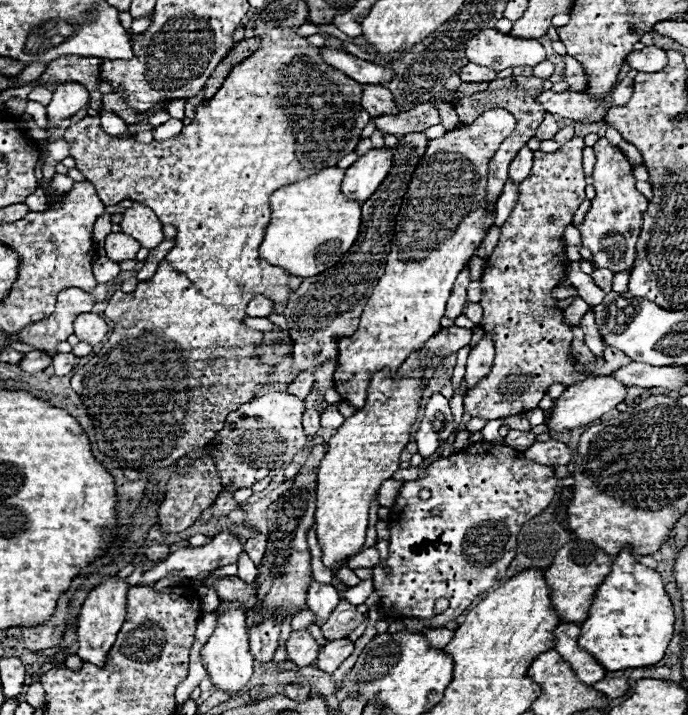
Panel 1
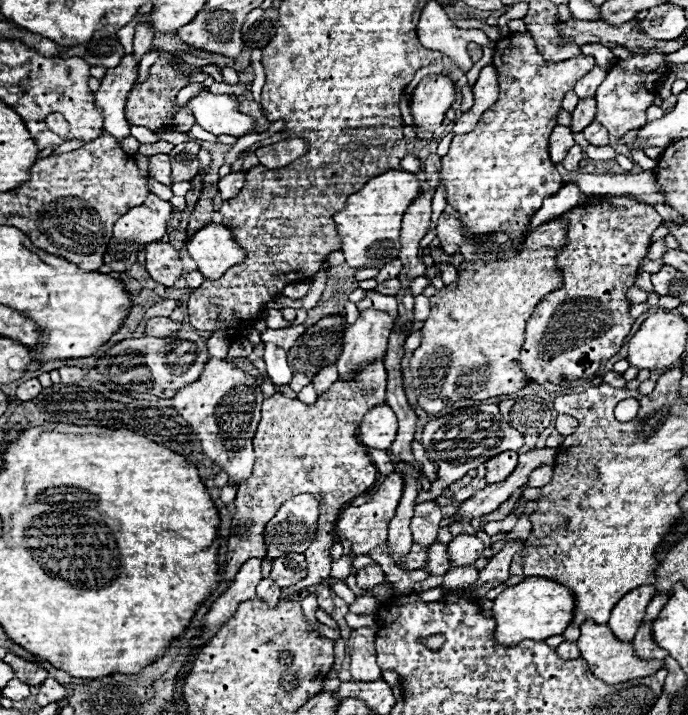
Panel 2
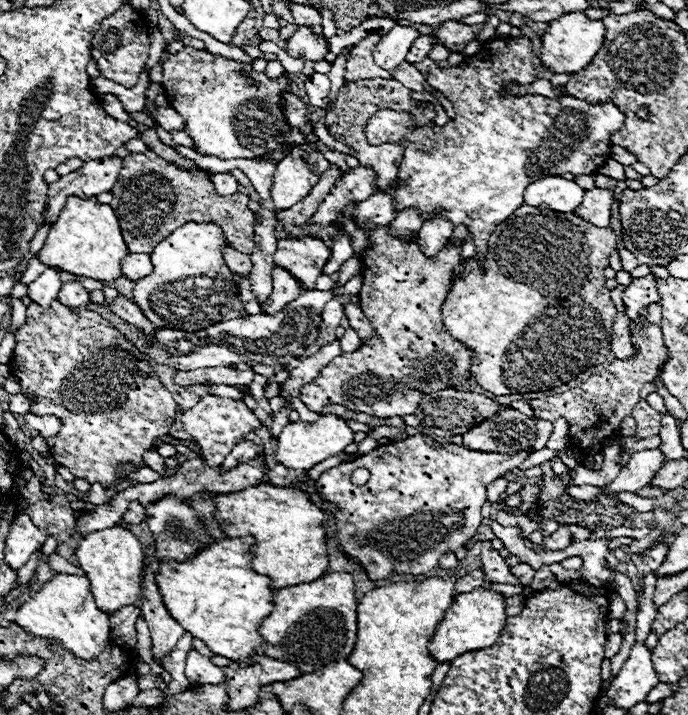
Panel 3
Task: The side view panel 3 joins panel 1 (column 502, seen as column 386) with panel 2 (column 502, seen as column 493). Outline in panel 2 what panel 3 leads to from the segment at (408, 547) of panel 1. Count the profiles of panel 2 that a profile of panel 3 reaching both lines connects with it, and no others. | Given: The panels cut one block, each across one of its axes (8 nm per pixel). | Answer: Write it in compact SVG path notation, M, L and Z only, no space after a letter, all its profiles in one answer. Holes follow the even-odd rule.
M502 452L486 462L486 482L496 484L498 480L506 480L510 472L514 472L518 464L518 454L516 452Z

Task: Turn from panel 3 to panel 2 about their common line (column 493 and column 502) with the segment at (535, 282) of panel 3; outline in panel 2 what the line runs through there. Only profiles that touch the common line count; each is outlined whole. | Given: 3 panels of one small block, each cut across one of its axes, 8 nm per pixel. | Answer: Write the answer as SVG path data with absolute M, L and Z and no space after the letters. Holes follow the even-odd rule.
M448 210L442 212L436 236L440 238L440 246L444 252L462 252L464 264L460 268L460 276L456 284L448 284L444 290L436 292L430 298L430 316L420 328L422 340L420 346L414 350L410 358L410 372L412 372L412 388L418 400L418 406L428 414L428 418L434 418L444 408L452 406L458 400L470 398L470 400L488 400L492 396L500 394L514 394L516 390L524 388L532 380L526 378L520 370L520 348L524 342L524 328L526 320L534 312L536 304L552 290L562 286L560 272L554 268L554 254L558 254L558 248L566 244L566 220L554 218L550 222L544 222L542 226L534 228L527 234L520 248L514 248L510 238L504 232L482 236L478 240L466 242L462 236L462 226L458 222L456 210L448 214Z

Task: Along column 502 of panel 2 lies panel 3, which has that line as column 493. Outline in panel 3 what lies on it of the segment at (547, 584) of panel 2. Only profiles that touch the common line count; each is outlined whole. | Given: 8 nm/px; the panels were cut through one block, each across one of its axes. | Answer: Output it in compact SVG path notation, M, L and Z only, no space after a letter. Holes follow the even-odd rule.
M476 588L472 592L458 594L446 614L446 620L442 620L434 632L432 644L428 644L430 652L436 656L438 662L450 662L456 656L464 652L484 650L498 642L504 622L506 622L506 598L502 594L496 594L494 590Z

